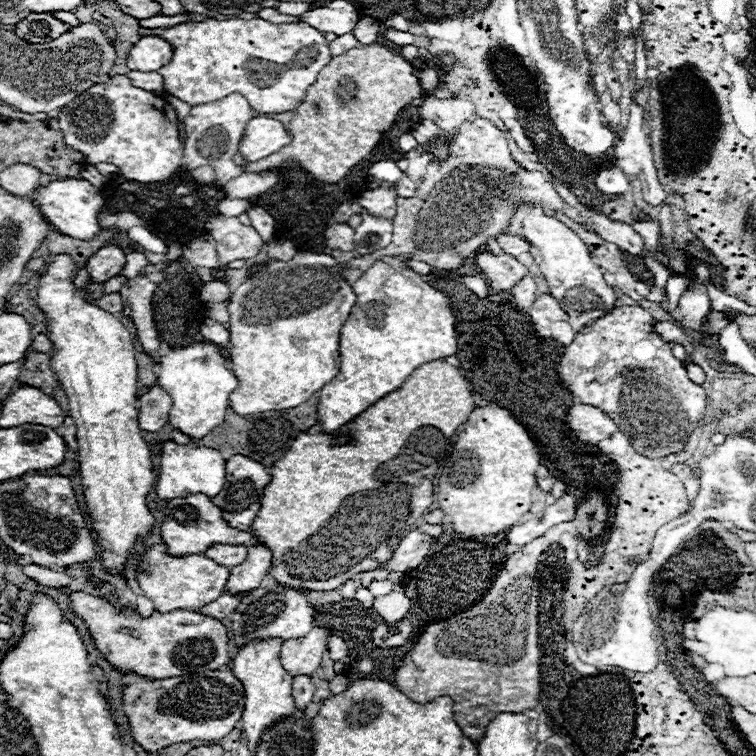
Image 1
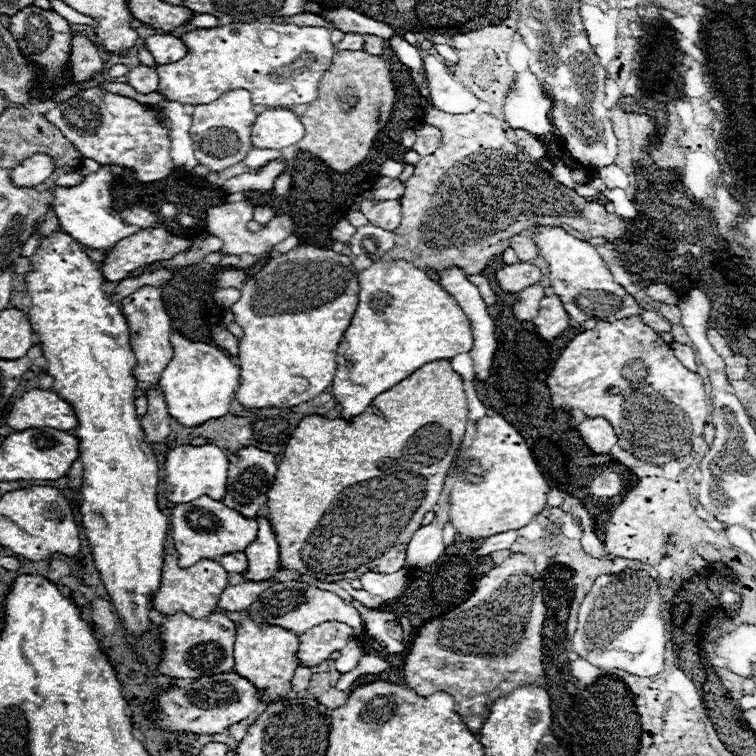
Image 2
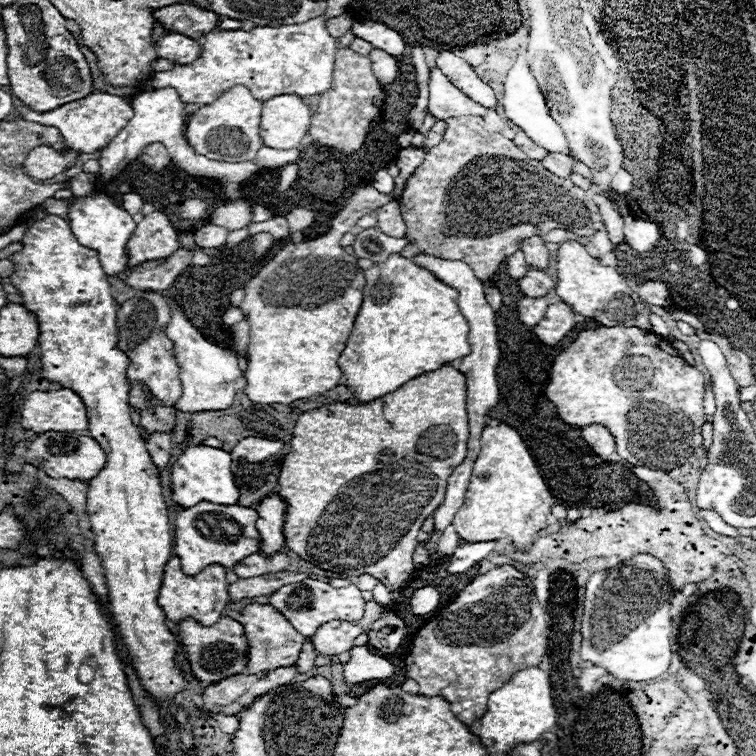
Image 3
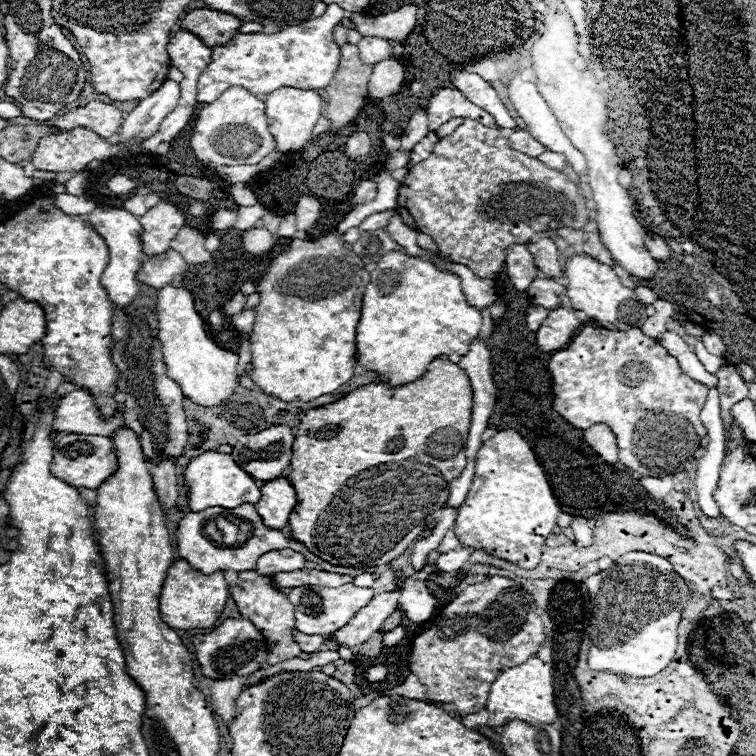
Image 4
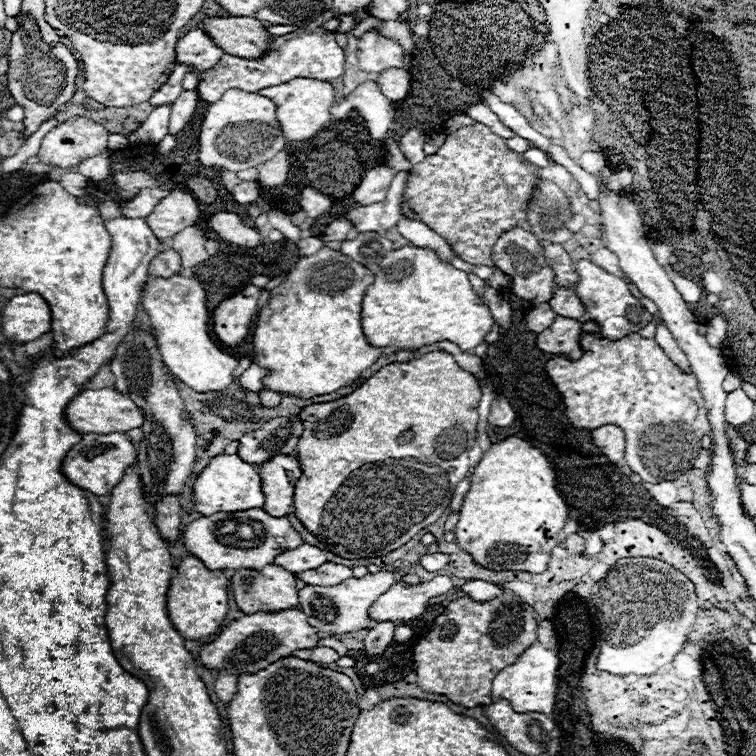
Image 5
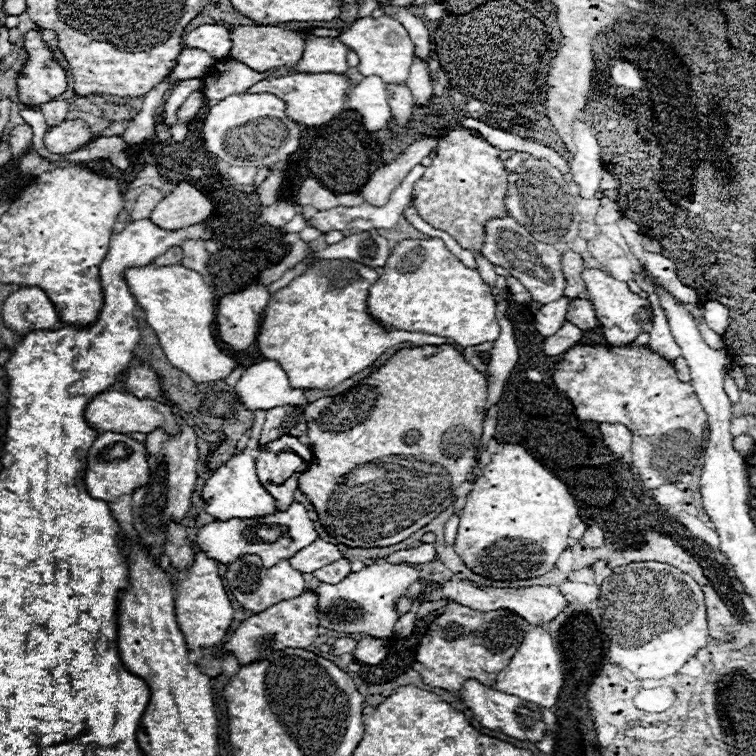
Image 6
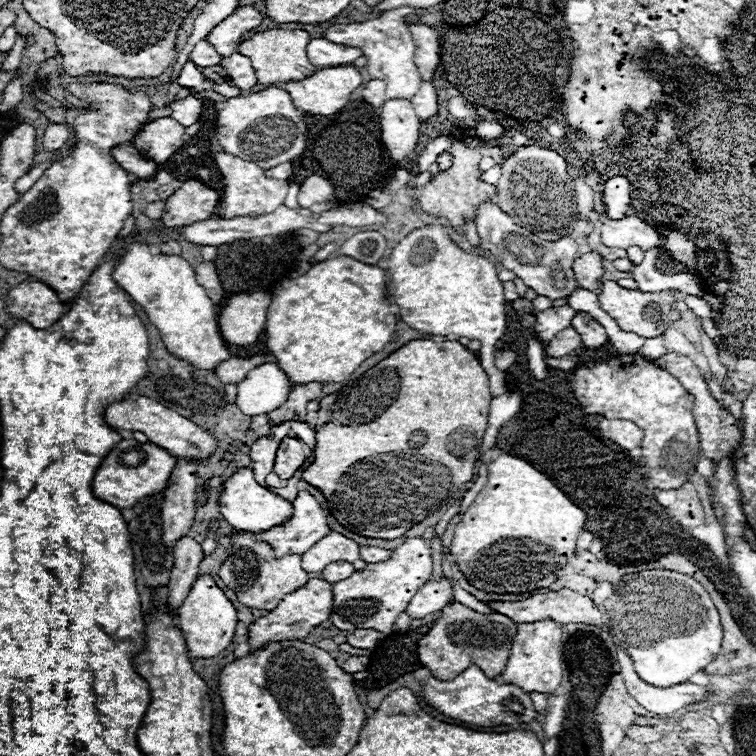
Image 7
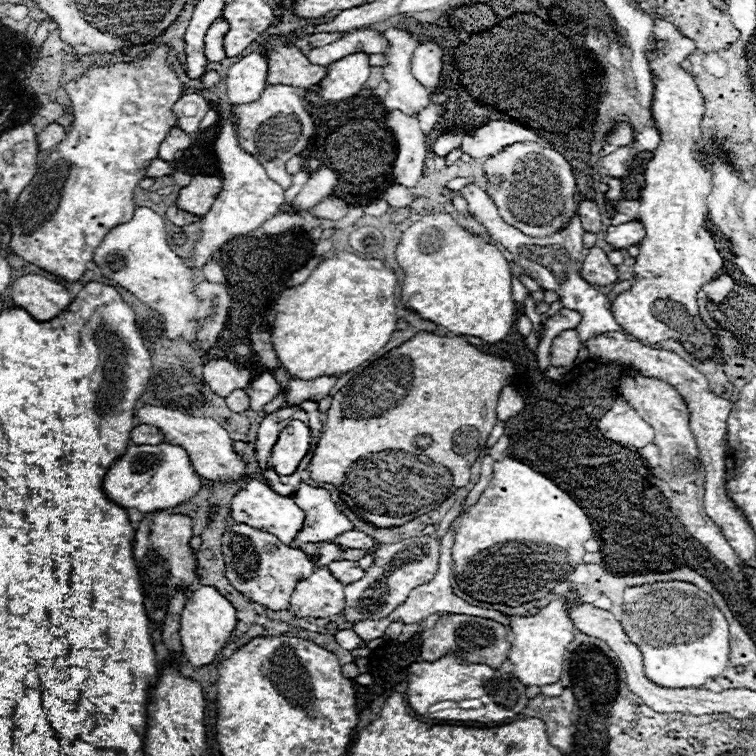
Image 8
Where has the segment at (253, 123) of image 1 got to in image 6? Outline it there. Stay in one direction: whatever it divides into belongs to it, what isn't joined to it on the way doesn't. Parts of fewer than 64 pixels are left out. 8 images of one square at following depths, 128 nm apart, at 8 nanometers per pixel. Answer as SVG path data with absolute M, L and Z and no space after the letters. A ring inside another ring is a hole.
M320 72L320 74L286 74L280 78L262 80L252 88L248 88L248 92L250 94L272 92L286 102L286 112L294 122L302 126L320 126L330 122L334 116L338 116L344 110L344 98L348 88L350 88L350 80L344 74Z

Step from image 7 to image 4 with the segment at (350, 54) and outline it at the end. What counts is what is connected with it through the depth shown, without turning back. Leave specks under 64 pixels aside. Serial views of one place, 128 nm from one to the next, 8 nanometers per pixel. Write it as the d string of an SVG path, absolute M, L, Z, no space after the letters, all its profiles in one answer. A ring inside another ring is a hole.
M328 4L320 18L304 22L302 26L288 26L274 34L236 34L226 46L214 46L212 62L198 80L198 102L214 102L232 86L248 88L254 96L274 92L282 86L326 88L340 66L340 46L332 38L332 28L346 16L348 12L344 8Z

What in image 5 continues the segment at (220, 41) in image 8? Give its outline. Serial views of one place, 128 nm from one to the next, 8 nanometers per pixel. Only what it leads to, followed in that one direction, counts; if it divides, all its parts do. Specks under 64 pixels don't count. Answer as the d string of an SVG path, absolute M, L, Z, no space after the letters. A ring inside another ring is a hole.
M176 64L174 70L172 70L172 74L170 74L170 78L168 78L168 82L162 88L158 88L158 92L154 92L154 96L150 98L150 102L156 104L156 106L172 104L180 96L180 92L182 92L182 80L184 80L184 76L188 72L190 72L190 66Z

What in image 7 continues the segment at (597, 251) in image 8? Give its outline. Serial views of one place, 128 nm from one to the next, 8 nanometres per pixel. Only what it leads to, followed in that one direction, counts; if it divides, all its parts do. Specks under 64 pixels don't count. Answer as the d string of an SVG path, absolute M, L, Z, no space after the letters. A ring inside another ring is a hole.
M588 252L580 258L576 258L572 268L574 268L574 276L576 276L576 282L580 284L580 288L596 290L600 286L602 276L604 276L604 264L602 264L602 256L598 252Z

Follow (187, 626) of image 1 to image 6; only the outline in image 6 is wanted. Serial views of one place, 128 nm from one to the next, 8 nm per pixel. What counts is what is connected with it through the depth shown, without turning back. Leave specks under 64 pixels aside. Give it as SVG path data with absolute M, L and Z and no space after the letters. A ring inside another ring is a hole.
M306 590L292 600L282 600L268 610L246 618L236 632L224 644L224 650L234 652L238 662L250 664L256 660L266 660L274 650L284 648L308 648L318 638L318 596L314 590Z

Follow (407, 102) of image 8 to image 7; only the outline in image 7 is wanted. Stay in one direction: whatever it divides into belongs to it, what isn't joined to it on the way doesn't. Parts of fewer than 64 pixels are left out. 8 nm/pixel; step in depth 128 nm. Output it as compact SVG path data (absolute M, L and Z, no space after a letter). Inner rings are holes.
M396 8L390 12L384 12L372 20L356 22L356 24L336 24L330 26L322 38L334 42L334 44L344 44L344 46L358 46L362 48L362 54L368 58L368 74L370 78L380 78L386 82L386 96L390 100L394 98L404 98L412 100L420 88L420 76L414 64L414 40L412 34L408 32L408 26L404 24L404 16L412 14L414 8Z

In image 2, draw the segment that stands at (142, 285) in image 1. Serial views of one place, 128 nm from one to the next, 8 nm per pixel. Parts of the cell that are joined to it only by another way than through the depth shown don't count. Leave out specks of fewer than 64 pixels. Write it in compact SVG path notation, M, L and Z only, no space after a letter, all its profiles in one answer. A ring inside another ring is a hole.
M142 286L134 294L130 294L128 298L122 300L120 310L124 312L124 318L128 322L130 348L136 354L136 368L132 370L134 378L136 378L136 386L138 386L138 390L148 392L158 384L164 368L168 366L168 362L174 356L174 348L170 344L172 322L170 322L170 316L166 312L166 306L162 300L162 290L154 288L154 286Z

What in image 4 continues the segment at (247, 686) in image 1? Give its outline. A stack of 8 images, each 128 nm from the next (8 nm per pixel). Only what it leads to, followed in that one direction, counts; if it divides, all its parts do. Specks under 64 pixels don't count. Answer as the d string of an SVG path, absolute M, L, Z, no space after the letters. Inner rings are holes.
M254 570L238 572L238 584L230 588L230 594L238 606L240 616L252 620L254 626L266 636L270 644L268 664L278 664L302 654L302 650L298 648L296 642L292 642L292 636L290 636L294 628L294 606L280 588L272 586L272 576L260 576Z

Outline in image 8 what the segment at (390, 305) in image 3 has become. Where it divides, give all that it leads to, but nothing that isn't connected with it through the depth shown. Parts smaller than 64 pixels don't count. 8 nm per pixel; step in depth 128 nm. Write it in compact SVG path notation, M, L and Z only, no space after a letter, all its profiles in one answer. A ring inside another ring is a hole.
M426 214L414 222L402 234L396 260L406 272L400 298L410 310L456 336L470 334L488 344L508 336L518 312L512 302L510 262L496 244L464 230L452 214Z

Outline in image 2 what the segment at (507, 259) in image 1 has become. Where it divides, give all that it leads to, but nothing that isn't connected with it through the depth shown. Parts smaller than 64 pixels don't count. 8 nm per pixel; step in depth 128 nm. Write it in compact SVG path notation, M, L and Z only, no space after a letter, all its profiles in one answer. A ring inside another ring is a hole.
M518 262L512 266L504 266L496 272L496 280L506 292L522 292L524 288L538 284L542 280L542 272L538 266L528 262Z

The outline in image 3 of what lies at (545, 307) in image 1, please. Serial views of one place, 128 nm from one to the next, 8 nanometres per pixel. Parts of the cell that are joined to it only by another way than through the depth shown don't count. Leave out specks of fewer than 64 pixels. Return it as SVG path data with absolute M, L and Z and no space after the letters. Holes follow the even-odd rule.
M564 302L550 304L544 318L534 326L534 332L542 344L554 346L560 340L564 340L568 336L568 332L576 326L574 316L576 316L576 312L568 304L564 304Z

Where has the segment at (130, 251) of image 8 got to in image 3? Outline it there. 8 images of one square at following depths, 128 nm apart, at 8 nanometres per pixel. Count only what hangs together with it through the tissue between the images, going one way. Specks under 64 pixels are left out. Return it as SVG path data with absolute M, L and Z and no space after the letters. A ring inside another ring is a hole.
M170 300L172 318L168 326L164 326L166 336L174 342L174 356L178 364L178 376L182 382L182 396L176 402L176 410L180 412L202 412L202 410L224 410L230 408L236 394L236 380L242 376L238 368L238 356L230 350L224 350L212 342L208 342L186 318L182 308Z

